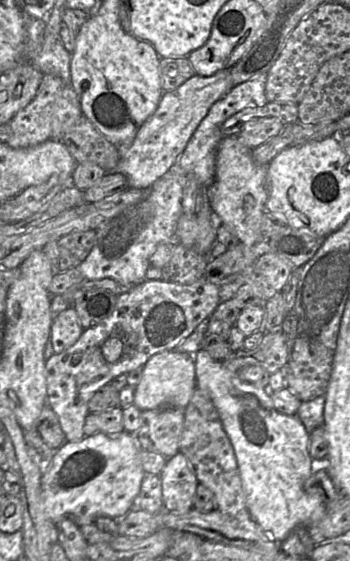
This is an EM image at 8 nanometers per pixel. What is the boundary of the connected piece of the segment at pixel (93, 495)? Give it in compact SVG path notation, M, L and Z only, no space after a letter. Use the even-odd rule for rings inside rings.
M127 431L95 433L77 442L65 442L56 450L49 469L42 477L42 502L46 517L55 523L62 518L70 517L80 528L91 524L98 516L124 516L135 504L146 475L140 462L139 451L133 434Z

